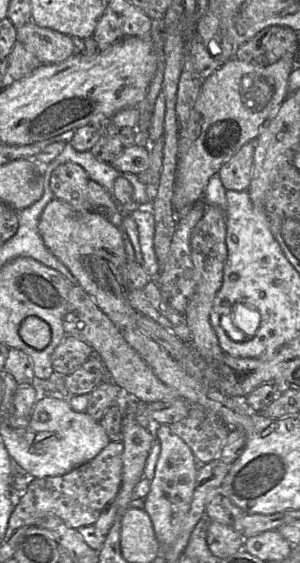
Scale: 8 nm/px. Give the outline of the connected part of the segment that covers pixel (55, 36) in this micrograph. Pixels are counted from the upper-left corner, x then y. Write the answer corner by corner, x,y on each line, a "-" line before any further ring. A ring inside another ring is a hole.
32,21
16,28
16,37
42,64
57,64
73,55
74,44
71,37
39,27

